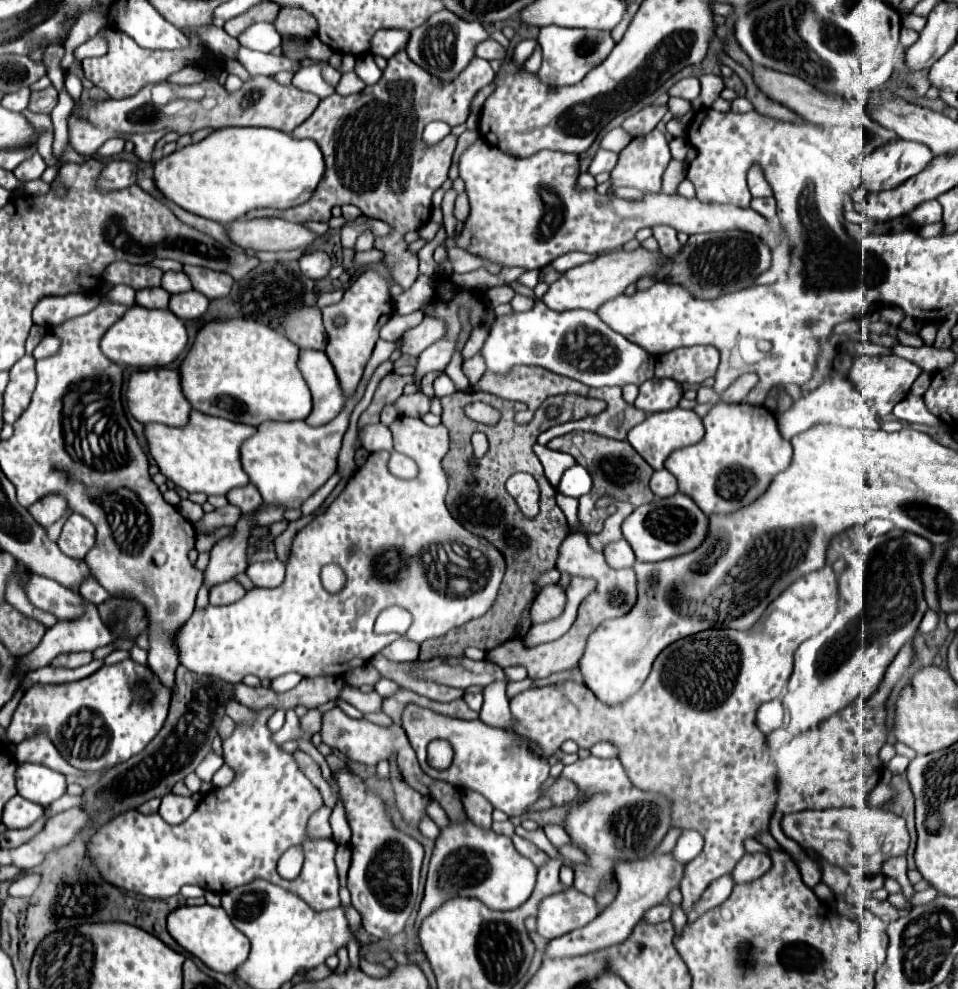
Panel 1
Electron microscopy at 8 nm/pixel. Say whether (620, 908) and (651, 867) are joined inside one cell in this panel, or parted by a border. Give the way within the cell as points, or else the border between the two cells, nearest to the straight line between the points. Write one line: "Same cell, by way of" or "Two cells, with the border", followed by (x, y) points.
Same cell, by way of (640, 889)

